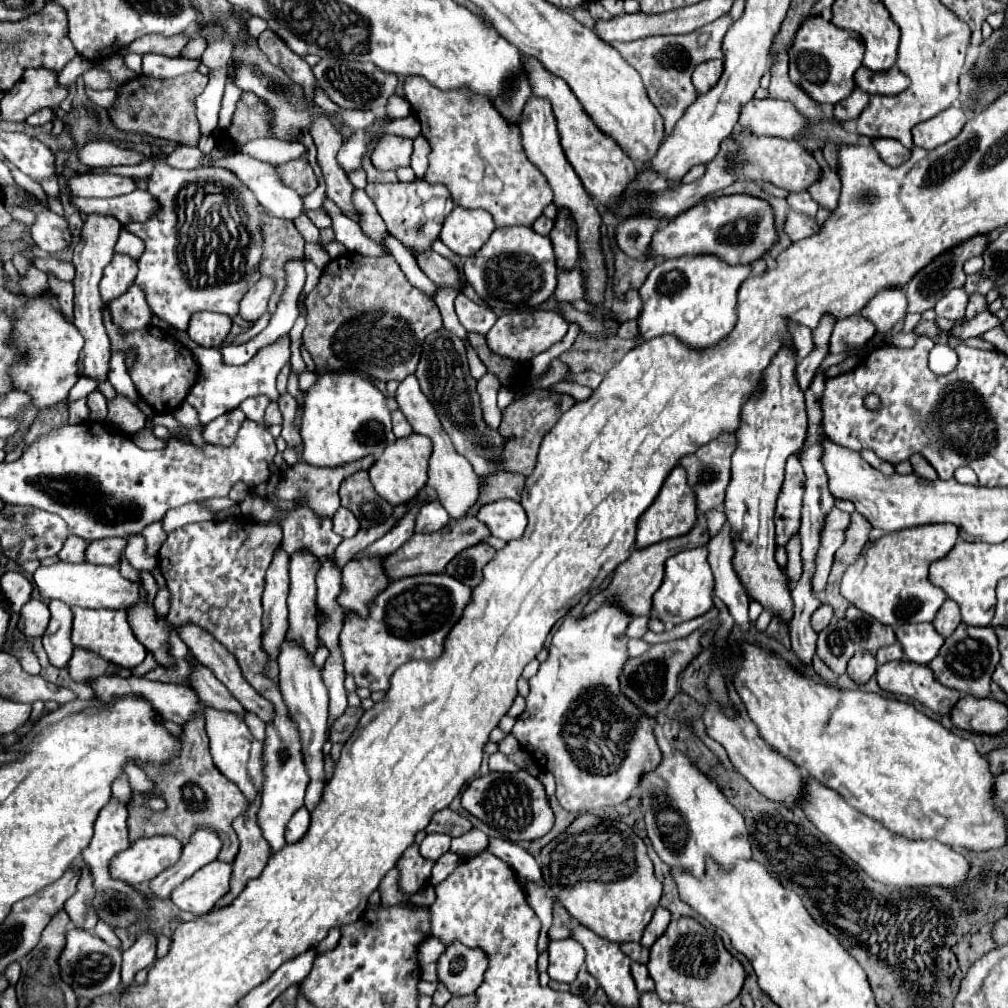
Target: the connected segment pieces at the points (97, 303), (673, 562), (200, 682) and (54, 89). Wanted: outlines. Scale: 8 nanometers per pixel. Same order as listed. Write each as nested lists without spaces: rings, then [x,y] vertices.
[[[89,213],[85,219],[85,225],[81,229],[81,237],[79,237],[79,245],[75,245],[73,249],[73,265],[75,265],[75,311],[73,311],[73,323],[77,325],[79,333],[85,339],[85,347],[83,347],[83,373],[85,377],[93,379],[95,383],[103,383],[107,381],[107,373],[109,373],[109,359],[111,359],[111,345],[109,345],[109,337],[105,333],[105,325],[103,325],[103,301],[99,295],[99,281],[103,277],[103,269],[111,263],[113,257],[113,245],[119,237],[121,225],[119,221],[115,221],[115,217],[103,217],[101,213]]]
[[[707,547],[687,549],[667,559],[663,585],[653,595],[653,615],[667,627],[705,615],[713,607],[713,573],[707,565]]]
[[[195,661],[193,677],[191,677],[191,687],[199,693],[199,697],[205,705],[219,709],[219,711],[231,711],[241,719],[245,717],[243,705],[217,681],[217,677],[207,667],[203,667],[197,661]]]
[[[27,69],[15,87],[5,93],[1,101],[1,119],[25,121],[43,107],[59,107],[67,93],[69,87],[59,83],[59,73],[53,69]]]

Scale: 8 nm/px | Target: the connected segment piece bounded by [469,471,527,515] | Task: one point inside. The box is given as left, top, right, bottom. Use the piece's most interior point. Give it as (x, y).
(504, 485)

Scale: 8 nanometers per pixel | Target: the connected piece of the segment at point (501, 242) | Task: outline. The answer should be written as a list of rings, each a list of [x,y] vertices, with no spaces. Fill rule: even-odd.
[[[531,227],[495,229],[481,251],[465,261],[463,273],[477,295],[499,311],[537,307],[553,295],[557,285],[553,245],[549,237],[535,233]]]

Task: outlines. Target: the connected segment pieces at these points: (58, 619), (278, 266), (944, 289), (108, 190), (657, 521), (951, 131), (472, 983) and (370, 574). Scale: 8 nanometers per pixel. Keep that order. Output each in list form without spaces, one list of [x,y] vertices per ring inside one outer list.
[[[51,601],[51,621],[43,635],[43,647],[49,655],[51,665],[55,667],[67,667],[67,661],[71,659],[73,643],[71,643],[71,623],[73,613],[69,605],[63,605],[63,601]]]
[[[261,209],[263,217],[263,261],[259,261],[261,277],[271,277],[275,281],[275,293],[271,295],[267,311],[272,316],[285,290],[283,263],[289,259],[299,259],[303,255],[303,237],[295,229],[293,221],[273,217]]]
[[[989,235],[987,237],[971,237],[971,241],[965,241],[963,245],[955,245],[955,249],[941,253],[927,265],[927,269],[921,269],[907,285],[905,285],[905,295],[909,301],[907,311],[909,313],[923,313],[927,309],[935,307],[935,301],[939,301],[943,295],[947,295],[951,289],[961,287],[965,283],[965,273],[963,273],[963,263],[975,255],[981,255],[989,245]]]
[[[81,173],[69,179],[69,189],[75,197],[119,197],[137,189],[137,183],[131,177],[121,175],[93,175]]]
[[[675,465],[675,469],[667,475],[667,481],[663,483],[663,489],[659,491],[659,497],[651,503],[651,509],[647,509],[647,513],[643,513],[643,517],[639,519],[639,529],[637,529],[637,549],[645,549],[653,543],[659,543],[663,539],[671,539],[671,537],[681,537],[685,533],[691,531],[691,527],[695,525],[697,519],[697,507],[695,507],[695,493],[691,491],[691,487],[687,485],[687,477],[685,477],[685,469],[681,465]]]
[[[957,105],[947,107],[945,111],[927,119],[925,123],[915,125],[913,141],[917,147],[935,149],[937,145],[943,145],[943,143],[951,141],[953,137],[957,137],[961,133],[965,121],[967,121],[967,117],[961,107],[957,107]]]
[[[451,943],[437,961],[437,977],[453,995],[471,995],[483,981],[487,957],[481,949]]]
[[[361,557],[361,559],[353,559],[349,561],[343,571],[341,571],[341,593],[339,593],[339,605],[345,611],[345,615],[359,615],[359,617],[367,617],[369,613],[369,603],[375,599],[375,595],[379,595],[379,591],[387,589],[389,585],[389,577],[383,571],[383,561],[385,557]]]

